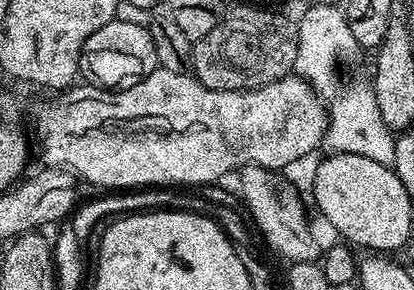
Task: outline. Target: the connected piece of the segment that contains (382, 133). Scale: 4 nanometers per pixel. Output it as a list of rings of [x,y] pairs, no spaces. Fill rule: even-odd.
[[[355,77],[345,82],[332,95],[331,101],[329,97],[325,145],[331,153],[365,155],[365,159],[373,159],[373,163],[394,166],[395,139],[396,134],[385,127],[385,119],[381,119],[381,107],[377,107],[377,95],[370,80]]]

